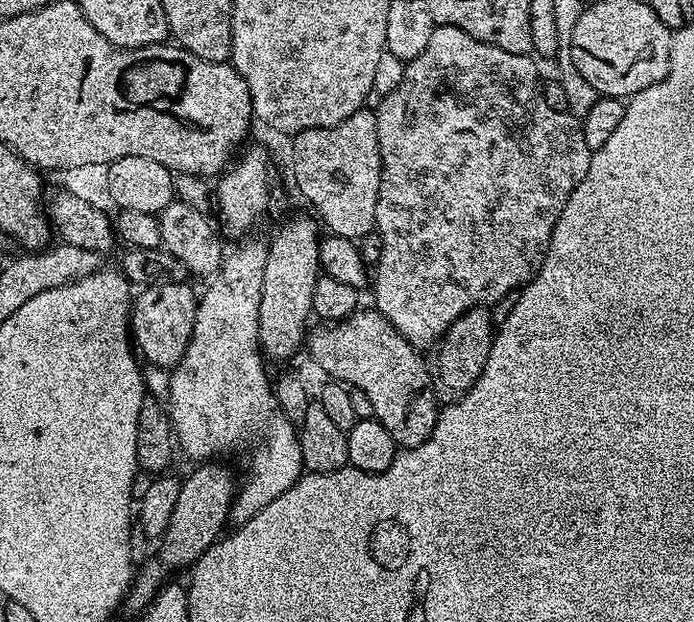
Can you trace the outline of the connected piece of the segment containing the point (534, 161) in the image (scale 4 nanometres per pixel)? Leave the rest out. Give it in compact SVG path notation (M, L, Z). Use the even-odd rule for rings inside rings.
M436 24L426 50L403 65L404 73L401 74L400 81L393 86L392 93L388 92L383 97L380 108L375 111L380 147L380 189L375 231L379 232L382 238L382 258L374 266L374 308L417 350L425 350L424 348L430 346L432 348L447 328L471 308L491 306L490 304L504 299L507 301L513 293L530 283L540 273L546 250L550 246L550 238L554 234L554 226L562 214L562 206L566 206L570 194L574 194L574 186L578 186L578 182L586 178L586 170L590 170L593 152L590 146L586 146L583 123L568 114L560 116L558 109L548 105L548 100L540 89L540 72L536 69L535 62L537 63L531 55L510 54L498 46L478 42L478 38L470 38L466 30L458 30L458 26L453 24ZM480 84L513 84L516 88L480 88ZM443 228L448 237L445 238L444 244L440 244L440 231Z

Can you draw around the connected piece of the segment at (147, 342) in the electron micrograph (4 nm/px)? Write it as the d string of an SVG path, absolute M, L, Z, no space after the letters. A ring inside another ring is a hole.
M169 282L167 284L149 284L140 297L130 304L130 336L138 349L156 368L171 370L186 354L186 346L194 330L197 293L192 293L188 282Z

